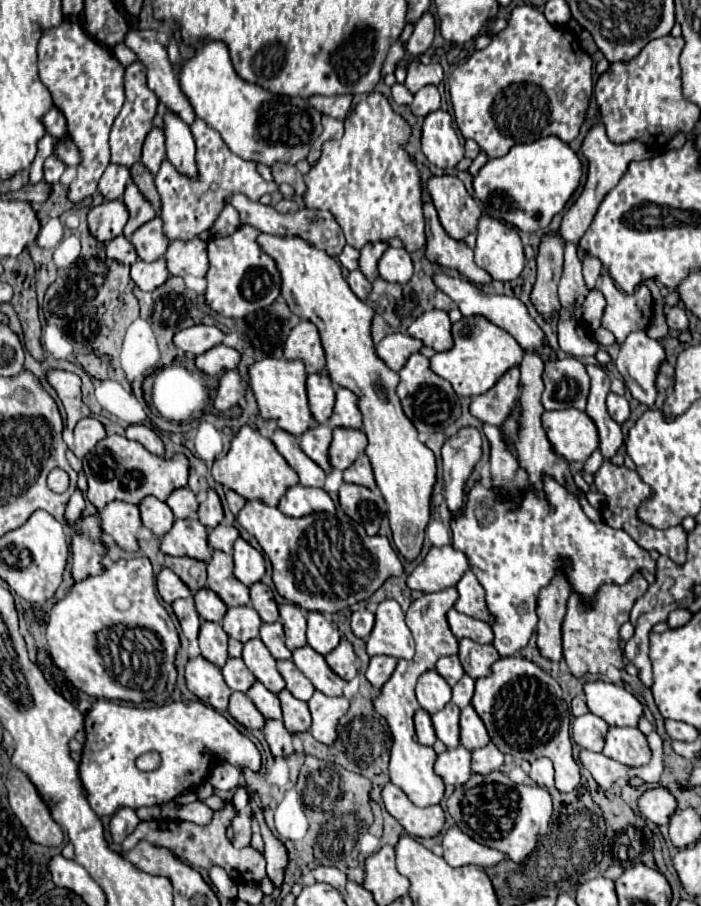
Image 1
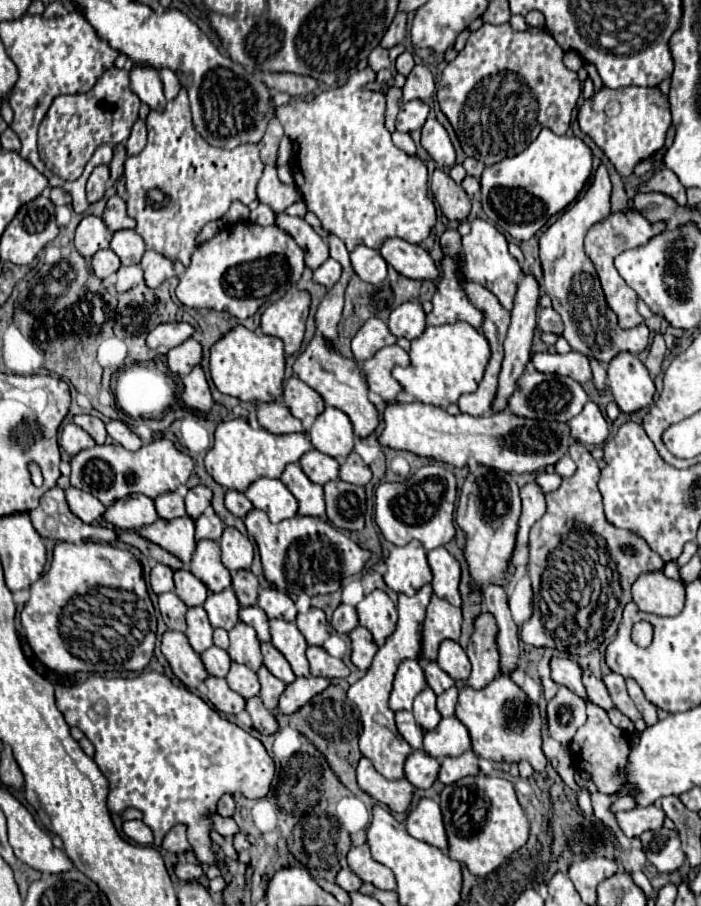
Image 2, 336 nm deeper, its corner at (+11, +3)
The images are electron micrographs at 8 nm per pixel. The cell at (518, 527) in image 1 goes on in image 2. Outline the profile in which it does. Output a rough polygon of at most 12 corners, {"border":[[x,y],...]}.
{"border":[[481,612],[467,644],[471,676],[463,686],[483,690],[499,674],[497,626]]}

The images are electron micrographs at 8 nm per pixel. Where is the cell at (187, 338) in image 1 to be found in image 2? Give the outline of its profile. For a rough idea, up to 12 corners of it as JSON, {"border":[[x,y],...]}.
{"border":[[185,322],[159,324],[147,346],[166,355],[193,334]]}

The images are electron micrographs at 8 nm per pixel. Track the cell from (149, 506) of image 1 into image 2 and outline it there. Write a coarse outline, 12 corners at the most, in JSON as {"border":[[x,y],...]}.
{"border":[[143,494],[107,508],[103,518],[119,530],[139,530],[159,516]]}

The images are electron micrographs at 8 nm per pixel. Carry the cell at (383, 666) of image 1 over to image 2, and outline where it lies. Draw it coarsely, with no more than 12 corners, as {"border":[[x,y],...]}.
{"border":[[369,630],[349,632],[351,662],[367,670],[377,652]]}

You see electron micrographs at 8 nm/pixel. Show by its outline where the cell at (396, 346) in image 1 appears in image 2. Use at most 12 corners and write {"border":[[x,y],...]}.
{"border":[[369,318],[351,340],[355,362],[371,358],[397,338],[379,318]]}

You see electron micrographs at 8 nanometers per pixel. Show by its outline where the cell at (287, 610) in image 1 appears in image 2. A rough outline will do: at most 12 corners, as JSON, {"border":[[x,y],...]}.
{"border":[[275,588],[259,594],[257,604],[269,618],[293,622],[295,602]]}

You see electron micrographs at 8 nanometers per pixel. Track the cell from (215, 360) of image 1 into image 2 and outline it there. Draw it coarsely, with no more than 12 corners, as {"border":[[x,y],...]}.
{"border":[[193,338],[167,352],[169,370],[185,376],[201,362]]}

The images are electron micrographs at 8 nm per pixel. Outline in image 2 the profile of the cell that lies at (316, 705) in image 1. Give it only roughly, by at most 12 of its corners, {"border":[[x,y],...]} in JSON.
{"border":[[315,676],[287,684],[279,710],[293,714],[329,686]]}

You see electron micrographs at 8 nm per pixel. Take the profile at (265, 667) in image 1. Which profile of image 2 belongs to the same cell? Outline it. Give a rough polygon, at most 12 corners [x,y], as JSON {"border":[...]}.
{"border":[[237,622],[229,630],[231,660],[257,670],[263,664],[257,634]]}

